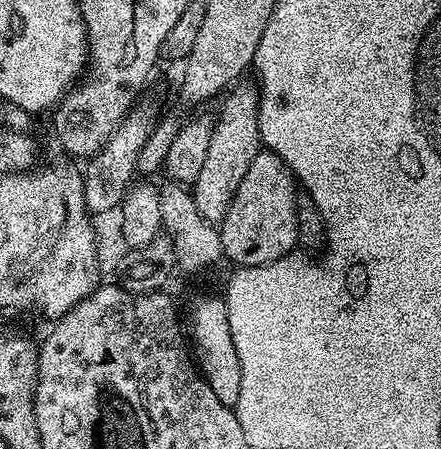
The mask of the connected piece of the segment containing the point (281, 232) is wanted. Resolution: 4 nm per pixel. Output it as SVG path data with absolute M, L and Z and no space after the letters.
M262 148L250 163L246 176L242 176L242 184L238 184L226 216L218 223L223 257L239 268L270 264L293 253L298 246L297 193L298 183L292 169L272 150Z

